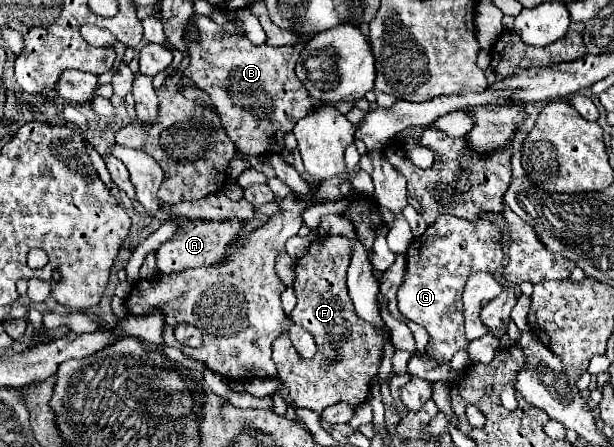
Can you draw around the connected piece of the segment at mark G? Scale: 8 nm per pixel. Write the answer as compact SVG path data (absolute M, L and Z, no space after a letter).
M441 215L421 237L411 241L407 249L407 271L397 291L397 299L401 315L427 329L429 357L439 363L449 363L459 349L467 347L461 303L463 285L473 271L495 273L501 265L503 245L499 243L499 229L487 219L471 223L467 219Z

